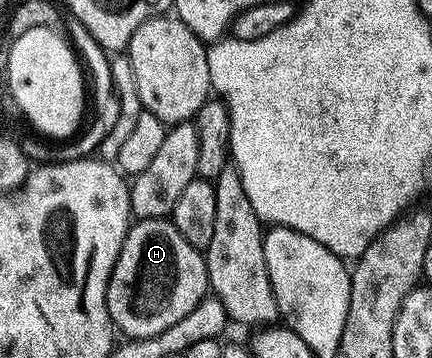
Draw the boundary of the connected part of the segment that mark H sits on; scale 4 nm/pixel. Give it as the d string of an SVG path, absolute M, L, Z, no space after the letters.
M160 217L130 224L129 233L123 239L123 247L109 276L105 302L114 330L118 334L126 333L126 338L140 339L159 335L167 331L167 327L179 323L183 315L188 315L190 311L195 311L195 307L199 307L209 292L209 276L202 250L193 249L187 239L180 237L172 220Z

